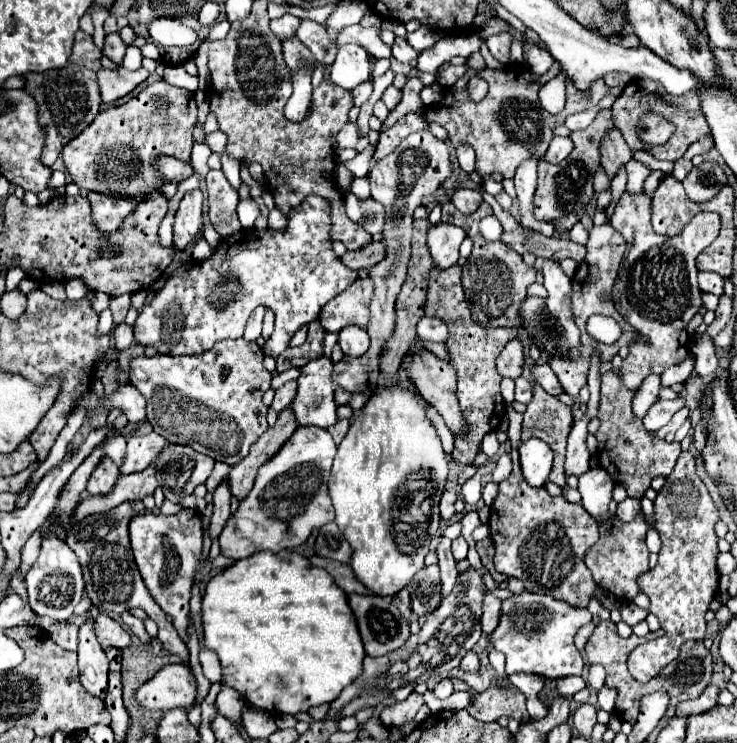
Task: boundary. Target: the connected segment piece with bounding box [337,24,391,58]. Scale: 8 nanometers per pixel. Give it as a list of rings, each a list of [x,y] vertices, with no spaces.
[[[347,26],[337,34],[337,46],[355,42],[363,46],[371,56],[375,58],[391,58],[391,48],[385,46],[379,38],[379,30],[375,28],[363,28],[363,26]]]

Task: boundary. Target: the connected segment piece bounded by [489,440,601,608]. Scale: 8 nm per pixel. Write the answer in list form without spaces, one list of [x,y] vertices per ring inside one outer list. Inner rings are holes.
[[[511,440],[513,472],[499,484],[499,494],[491,506],[489,532],[495,542],[495,570],[525,582],[525,588],[535,594],[547,594],[571,606],[587,608],[593,596],[601,596],[601,588],[593,582],[589,568],[583,562],[585,552],[597,542],[599,530],[581,504],[571,504],[563,496],[551,498],[547,490],[533,488],[521,474],[517,442]]]

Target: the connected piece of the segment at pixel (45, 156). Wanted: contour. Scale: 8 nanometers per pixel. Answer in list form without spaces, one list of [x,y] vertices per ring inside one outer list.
[[[77,32],[73,54],[69,56],[65,68],[47,70],[41,74],[27,74],[25,78],[25,92],[33,96],[39,106],[39,126],[45,130],[45,146],[41,152],[41,162],[45,166],[53,166],[57,156],[61,154],[63,146],[77,138],[97,116],[101,96],[97,86],[97,70],[101,68],[101,50],[93,44],[93,38],[85,32]]]

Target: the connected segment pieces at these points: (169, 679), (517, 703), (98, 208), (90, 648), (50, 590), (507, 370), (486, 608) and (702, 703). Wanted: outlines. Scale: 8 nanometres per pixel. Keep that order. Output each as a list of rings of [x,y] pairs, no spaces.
[[[167,664],[137,694],[137,702],[147,710],[189,708],[197,700],[197,682],[185,664]]]
[[[491,684],[485,692],[471,696],[471,702],[469,702],[469,706],[467,706],[467,712],[469,712],[473,718],[479,718],[481,722],[495,722],[495,720],[499,720],[501,716],[511,716],[511,718],[515,718],[519,724],[531,722],[531,716],[529,716],[527,708],[525,708],[525,694],[519,692],[519,690],[513,688],[513,686],[503,688],[503,686],[499,686],[499,684]]]
[[[89,192],[93,218],[97,228],[107,234],[121,226],[123,218],[147,196],[113,196],[113,194],[101,194],[101,192]]]
[[[87,622],[79,628],[79,650],[77,650],[77,654],[79,654],[79,672],[81,672],[83,688],[89,694],[105,700],[109,662],[107,662],[103,648],[99,646],[99,642],[95,638],[91,622]]]
[[[51,534],[47,540],[43,540],[41,554],[39,554],[37,562],[31,566],[25,582],[27,582],[29,604],[31,604],[33,612],[39,616],[51,616],[55,620],[67,620],[73,614],[77,602],[81,600],[81,596],[85,592],[83,570],[81,570],[81,564],[77,560],[75,552],[65,542],[53,538]]]
[[[511,340],[505,350],[497,358],[497,370],[505,378],[519,378],[525,366],[525,354],[523,354],[523,344],[519,340]]]
[[[491,592],[485,594],[483,600],[483,616],[481,616],[481,626],[485,634],[491,634],[501,618],[501,600],[497,596],[493,596]]]
[[[709,684],[703,694],[697,698],[697,700],[691,700],[691,702],[681,702],[677,706],[677,714],[705,714],[709,710],[713,710],[717,706],[717,698],[719,698],[719,688]]]

